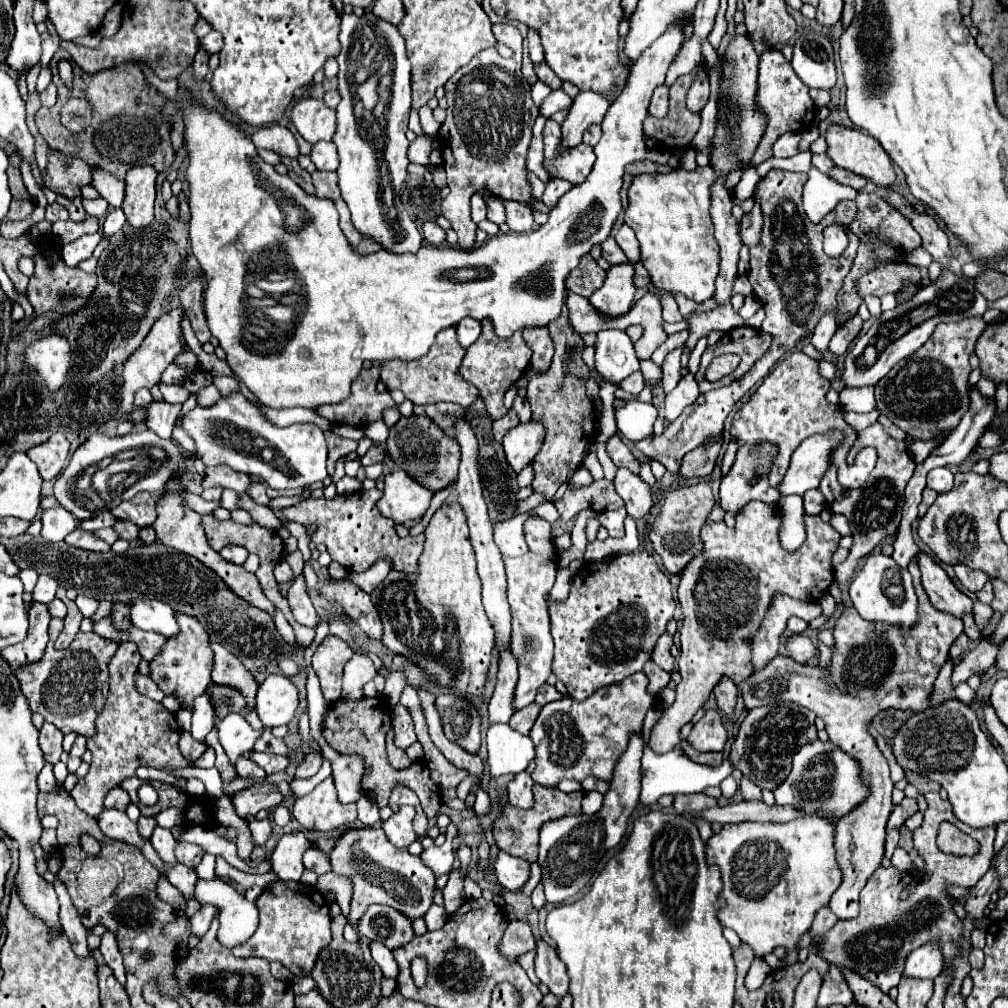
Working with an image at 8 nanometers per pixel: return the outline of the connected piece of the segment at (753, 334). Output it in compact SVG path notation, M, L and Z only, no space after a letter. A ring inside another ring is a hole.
M738 327L738 329L732 329L732 331L724 333L724 337L716 343L716 347L708 347L702 355L702 363L700 363L700 369L696 373L700 393L722 387L724 383L732 383L732 379L740 379L740 375L744 375L744 371L748 371L748 367L752 367L752 363L756 363L756 359L760 359L760 355L764 355L764 351L768 351L770 343L772 343L772 337L768 333L764 333L760 329L752 329L752 327ZM724 353L736 353L736 355L742 357L742 361L738 365L738 371L734 371L732 375L720 379L716 383L706 381L704 371L706 371L708 363L714 357L724 355Z

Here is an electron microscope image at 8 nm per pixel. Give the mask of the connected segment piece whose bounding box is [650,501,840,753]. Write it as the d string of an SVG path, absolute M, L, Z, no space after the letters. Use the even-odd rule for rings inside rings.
M750 501L736 515L736 525L732 529L726 527L724 521L710 519L702 527L700 537L704 549L680 573L678 599L684 619L678 667L682 681L676 687L674 705L662 711L662 717L652 729L650 747L656 753L668 753L678 745L682 725L694 717L724 677L738 685L752 675L752 637L776 593L804 603L816 603L828 593L834 581L832 555L838 549L840 533L836 533L830 523L822 521L820 515L804 515L806 541L796 551L786 551L778 539L780 525L782 509L778 505Z

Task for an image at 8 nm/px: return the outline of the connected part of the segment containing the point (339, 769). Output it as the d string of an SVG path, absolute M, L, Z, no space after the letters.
M328 745L322 747L324 757L332 763L332 777L338 789L340 803L352 803L358 801L362 795L360 781L364 775L364 757L362 755L344 755L336 753Z

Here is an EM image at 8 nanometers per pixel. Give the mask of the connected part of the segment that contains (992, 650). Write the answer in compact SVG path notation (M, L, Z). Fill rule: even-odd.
M980 639L980 643L968 651L962 659L962 663L958 663L954 667L952 673L952 685L956 687L958 683L966 681L970 675L982 675L988 667L992 667L996 663L996 653L998 653L996 643L992 643L990 639Z

